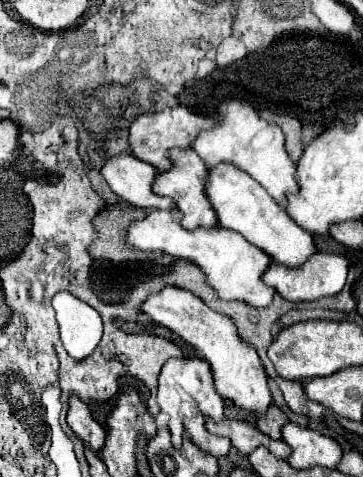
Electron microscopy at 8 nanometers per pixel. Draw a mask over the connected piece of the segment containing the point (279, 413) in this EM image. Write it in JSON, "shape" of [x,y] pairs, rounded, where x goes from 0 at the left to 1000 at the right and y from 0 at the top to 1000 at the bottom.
{"shape":[[[758,843],[741,851],[741,864],[730,864],[730,872],[708,872],[708,893],[719,906],[741,906],[741,918],[774,918],[774,893],[785,885],[791,872]]]}

